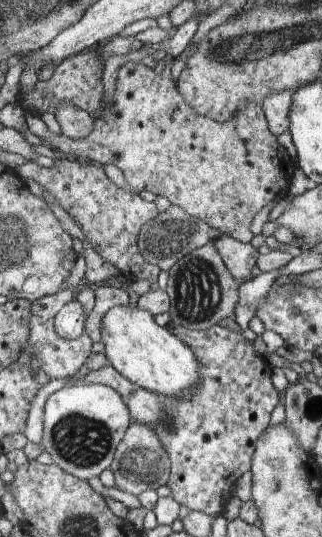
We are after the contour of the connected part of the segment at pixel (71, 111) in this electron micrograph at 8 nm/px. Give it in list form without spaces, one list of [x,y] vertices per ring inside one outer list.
[[[63,102],[57,106],[55,112],[56,120],[60,130],[65,136],[73,140],[87,138],[95,128],[96,117],[71,102]]]

